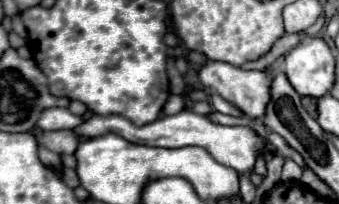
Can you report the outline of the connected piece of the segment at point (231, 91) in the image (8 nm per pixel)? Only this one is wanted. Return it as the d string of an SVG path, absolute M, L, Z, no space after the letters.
M208 62L202 70L200 70L200 82L204 84L204 88L218 92L224 100L228 100L230 104L234 104L244 116L248 118L264 118L266 114L266 106L270 102L270 88L272 88L272 76L268 72L262 70L242 70L224 62Z

